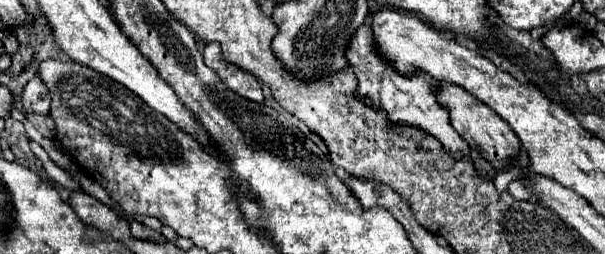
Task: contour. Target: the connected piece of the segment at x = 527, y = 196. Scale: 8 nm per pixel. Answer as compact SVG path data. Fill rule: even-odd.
M520 180L510 183L507 191L515 200L532 201L532 199L534 199L534 197L532 197L532 193L526 189L526 186Z

